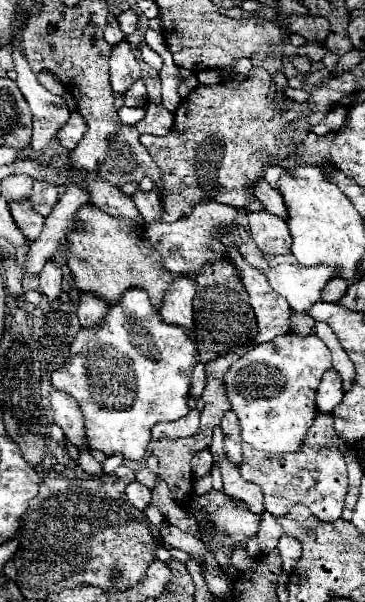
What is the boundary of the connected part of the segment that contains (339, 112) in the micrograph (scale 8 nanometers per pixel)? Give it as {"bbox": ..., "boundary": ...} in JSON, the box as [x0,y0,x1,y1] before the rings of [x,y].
{"bbox":[312,106,348,136],"boundary":[[[336,106],[320,124],[316,124],[316,126],[312,128],[312,132],[320,134],[320,136],[324,136],[324,134],[328,134],[328,132],[336,132],[336,128],[346,122],[346,116],[348,116],[346,106]]]}

